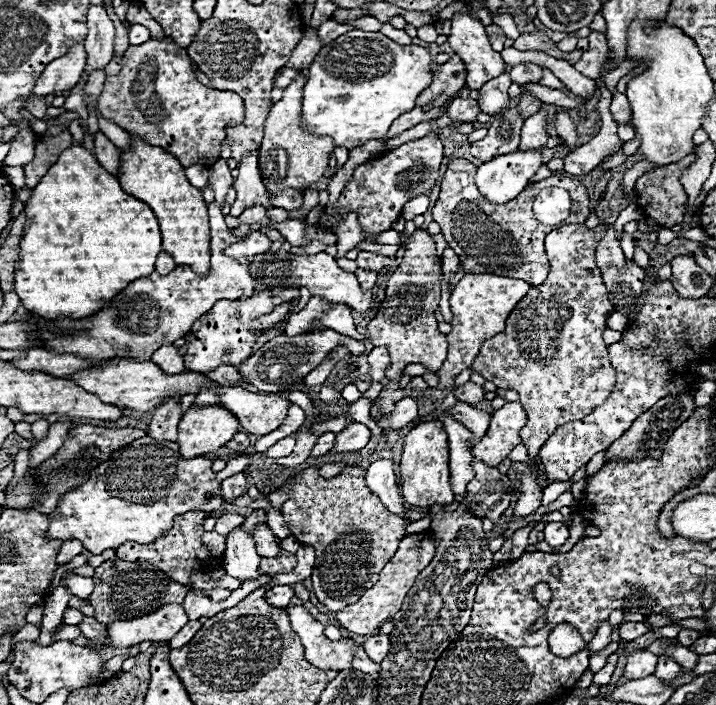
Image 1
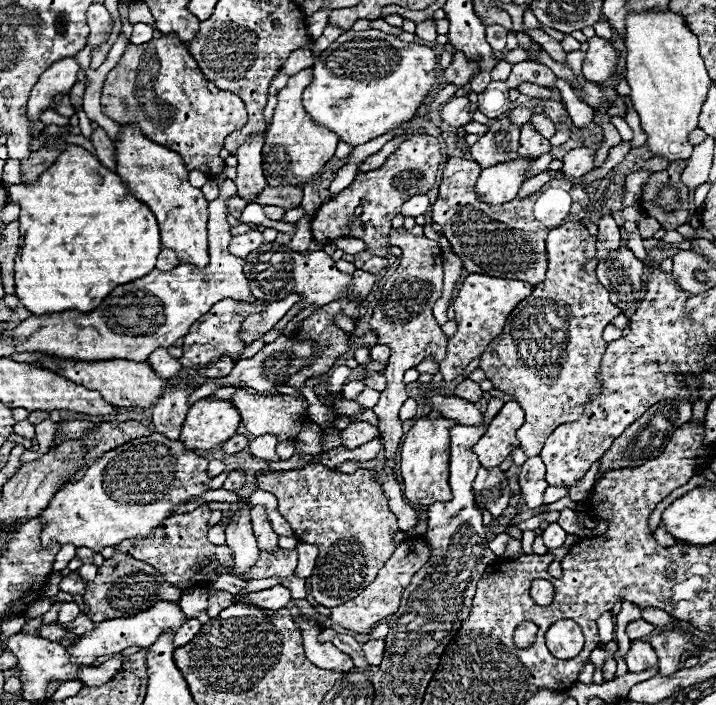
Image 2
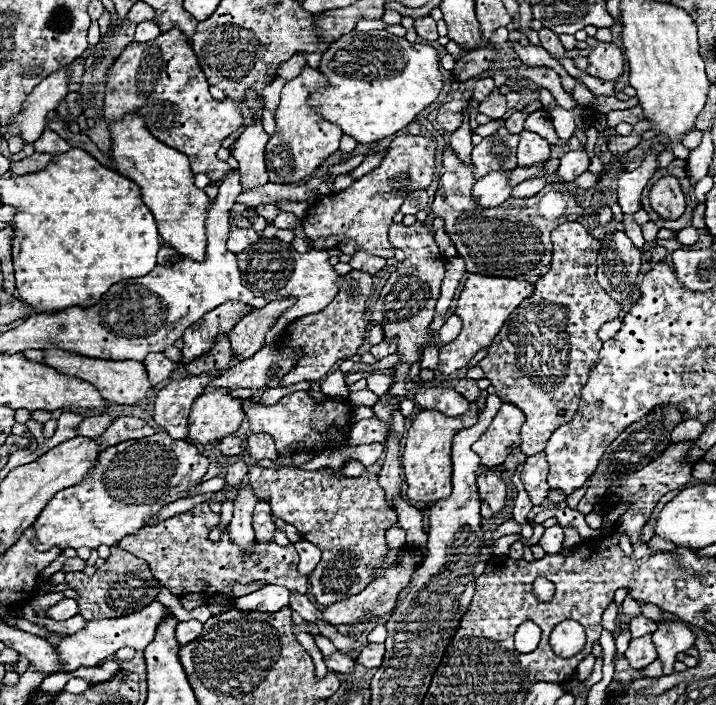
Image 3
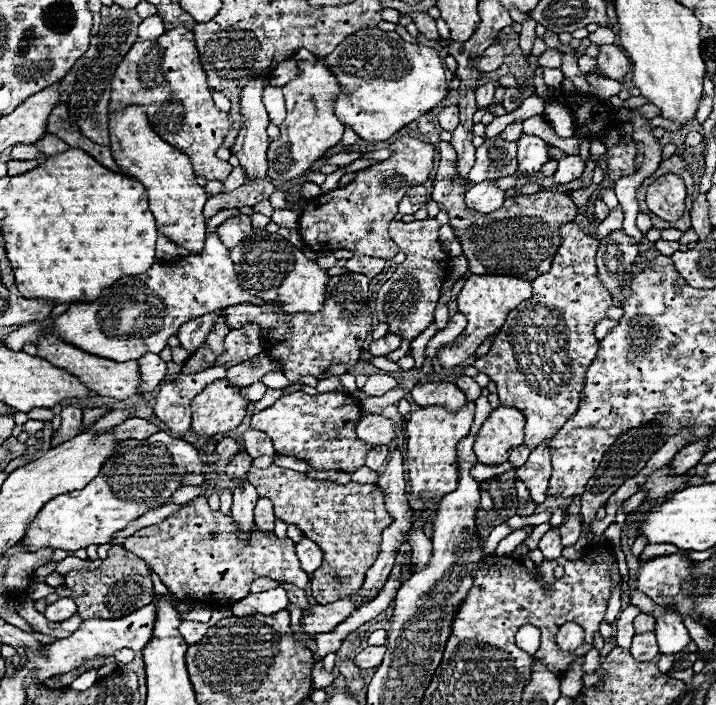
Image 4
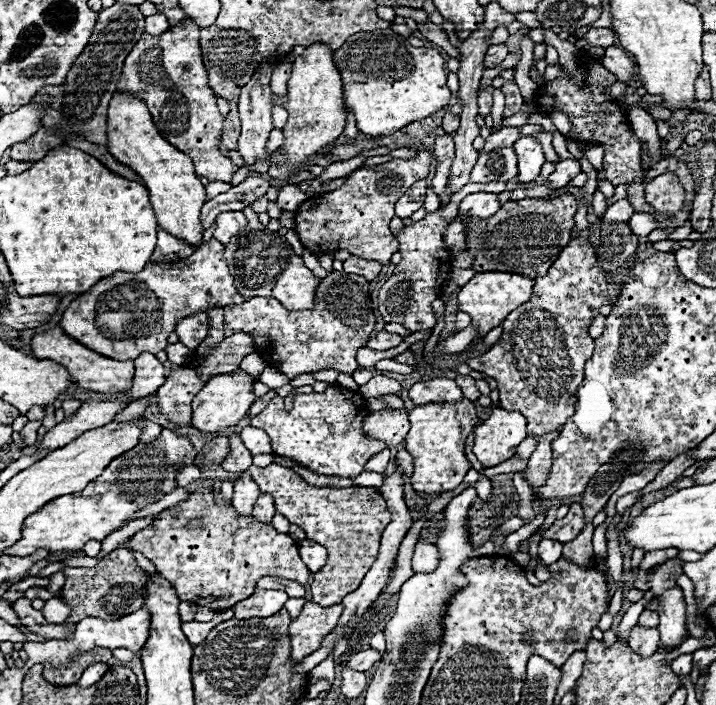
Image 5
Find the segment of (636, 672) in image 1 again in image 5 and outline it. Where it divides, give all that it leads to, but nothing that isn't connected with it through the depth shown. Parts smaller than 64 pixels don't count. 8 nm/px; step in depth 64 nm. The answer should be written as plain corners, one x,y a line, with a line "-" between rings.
634,626
628,638
628,646
642,656
652,656
652,652
656,652
660,644
660,636
656,632
656,628
638,628

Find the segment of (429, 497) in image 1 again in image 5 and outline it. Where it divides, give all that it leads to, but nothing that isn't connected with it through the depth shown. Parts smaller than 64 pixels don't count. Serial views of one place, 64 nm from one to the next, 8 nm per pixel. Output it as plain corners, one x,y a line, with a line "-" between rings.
458,400
456,404
422,404
408,412
410,432
406,436
406,450
414,458
414,474
410,484
418,492
440,494
454,490
472,468
464,446
472,428
478,424
478,414
472,402

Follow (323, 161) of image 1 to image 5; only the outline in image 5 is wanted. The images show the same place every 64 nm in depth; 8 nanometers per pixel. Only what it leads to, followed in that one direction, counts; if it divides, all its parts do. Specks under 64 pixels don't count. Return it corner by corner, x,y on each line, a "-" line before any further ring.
312,44
304,54
296,56
292,62
292,74
288,80
288,124
284,128
284,152
272,154
272,166
268,176
286,180
304,166
306,158
314,156
318,150
334,142
346,124
344,112
344,84
340,80
340,70
332,60
334,52
326,44

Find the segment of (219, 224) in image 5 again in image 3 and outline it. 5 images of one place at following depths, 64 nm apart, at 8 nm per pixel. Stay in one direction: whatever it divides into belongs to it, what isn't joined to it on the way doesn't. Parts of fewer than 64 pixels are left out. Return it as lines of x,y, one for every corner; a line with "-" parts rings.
232,226
230,232
228,232
228,240
226,240
226,246
230,252
238,254
242,250
246,250
250,244
256,244
258,242
258,234
256,230
252,228
238,228
238,226

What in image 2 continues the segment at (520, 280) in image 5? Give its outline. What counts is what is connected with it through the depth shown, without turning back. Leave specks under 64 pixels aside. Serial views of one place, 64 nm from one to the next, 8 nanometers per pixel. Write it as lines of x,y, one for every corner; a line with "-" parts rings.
470,274
464,280
458,296
452,302
452,308
456,312
458,330
448,340
446,358
440,362
440,372
446,382
460,376
462,370
470,364
470,360
474,360
476,356
480,356
480,352
484,352
484,348
502,332
508,314
516,308
516,304
520,304
520,300
532,294
532,288
534,288
532,284
522,282
522,280
494,278
486,274

